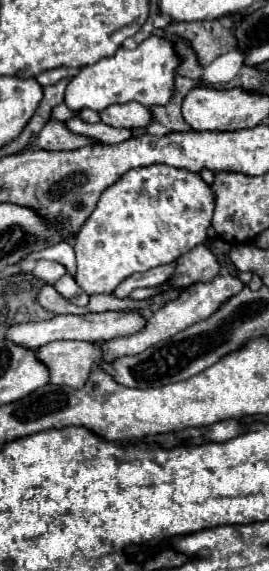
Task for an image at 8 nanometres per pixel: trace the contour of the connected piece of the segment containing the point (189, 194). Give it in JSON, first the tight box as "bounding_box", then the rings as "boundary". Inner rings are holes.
{"bounding_box":[75,166,215,294],"boundary":[[[143,166],[143,170],[129,170],[111,184],[99,198],[93,214],[79,230],[79,242],[75,244],[77,254],[77,284],[91,294],[113,292],[123,278],[129,278],[135,272],[147,272],[159,264],[169,264],[183,256],[187,250],[197,244],[207,242],[207,228],[211,226],[215,210],[215,192],[201,174],[191,170],[179,170],[173,166]]]}

